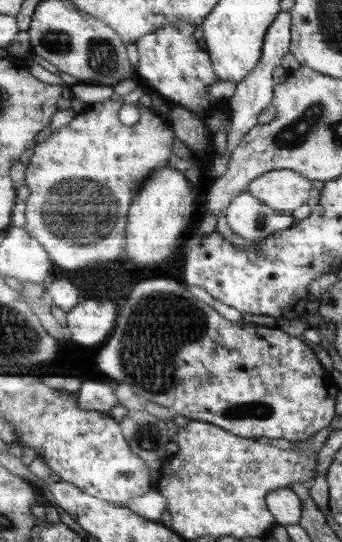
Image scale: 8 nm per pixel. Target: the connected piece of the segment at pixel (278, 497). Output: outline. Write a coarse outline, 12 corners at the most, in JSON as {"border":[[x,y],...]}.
{"border":[[290,487],[270,492],[268,508],[279,525],[298,524],[302,504]]}

